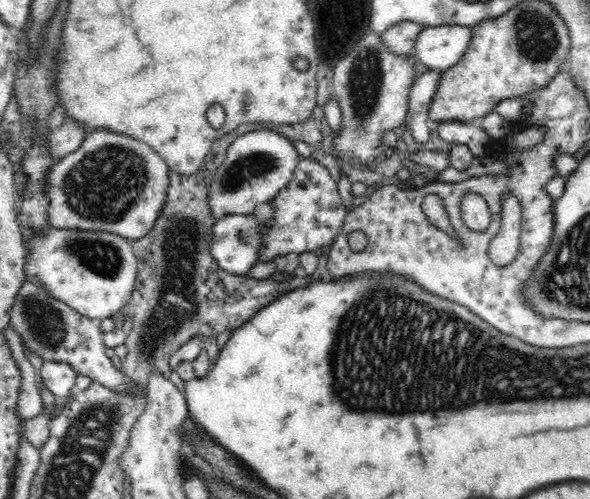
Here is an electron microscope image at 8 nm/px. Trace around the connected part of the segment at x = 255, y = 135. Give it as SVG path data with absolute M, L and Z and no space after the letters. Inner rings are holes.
M270 129L246 132L227 147L225 161L212 170L207 206L216 220L226 215L249 215L266 206L289 183L300 156L290 139Z

